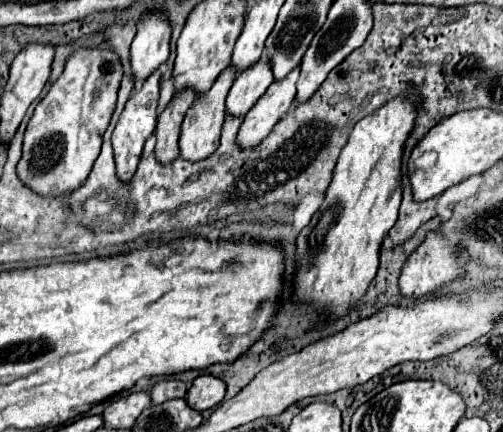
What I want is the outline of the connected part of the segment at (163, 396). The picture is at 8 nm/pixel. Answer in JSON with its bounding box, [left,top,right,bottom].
[150,380,188,404]

